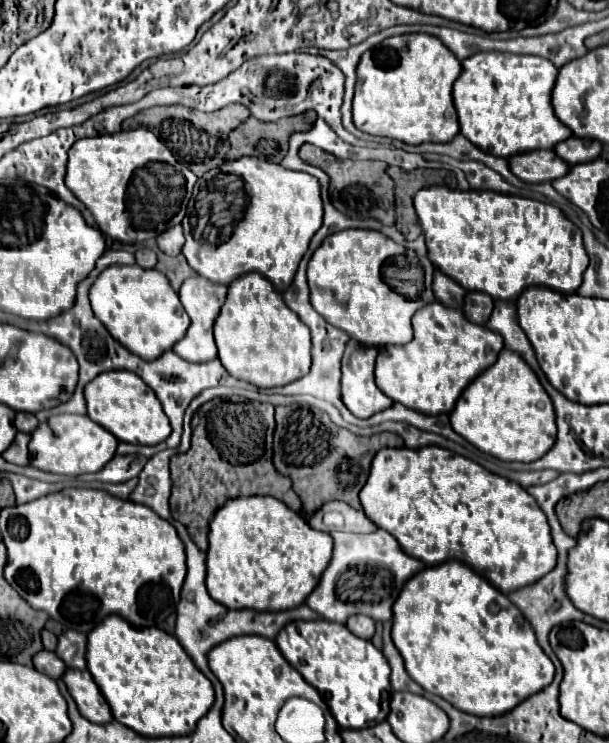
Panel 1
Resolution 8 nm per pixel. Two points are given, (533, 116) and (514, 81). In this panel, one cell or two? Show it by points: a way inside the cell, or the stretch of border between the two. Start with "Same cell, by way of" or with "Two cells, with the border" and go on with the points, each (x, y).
Same cell, by way of (535, 121), (541, 115), (528, 81)

